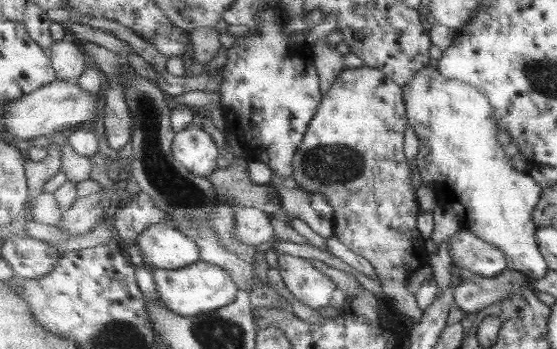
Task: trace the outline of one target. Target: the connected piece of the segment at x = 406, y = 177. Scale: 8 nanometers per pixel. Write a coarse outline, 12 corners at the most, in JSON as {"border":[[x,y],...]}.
{"border":[[346,68],[292,176],[333,235],[421,322],[429,265],[404,88]]}

